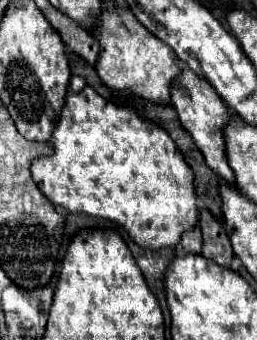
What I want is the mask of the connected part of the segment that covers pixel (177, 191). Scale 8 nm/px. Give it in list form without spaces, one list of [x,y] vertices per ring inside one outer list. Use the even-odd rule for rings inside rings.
[[[90,86],[82,92],[68,92],[60,122],[54,130],[54,154],[42,156],[32,164],[32,176],[40,192],[54,204],[72,214],[86,214],[116,222],[130,238],[150,250],[178,246],[186,230],[198,226],[198,206],[194,192],[194,172],[162,128],[140,118],[134,110],[116,106],[98,96]]]

